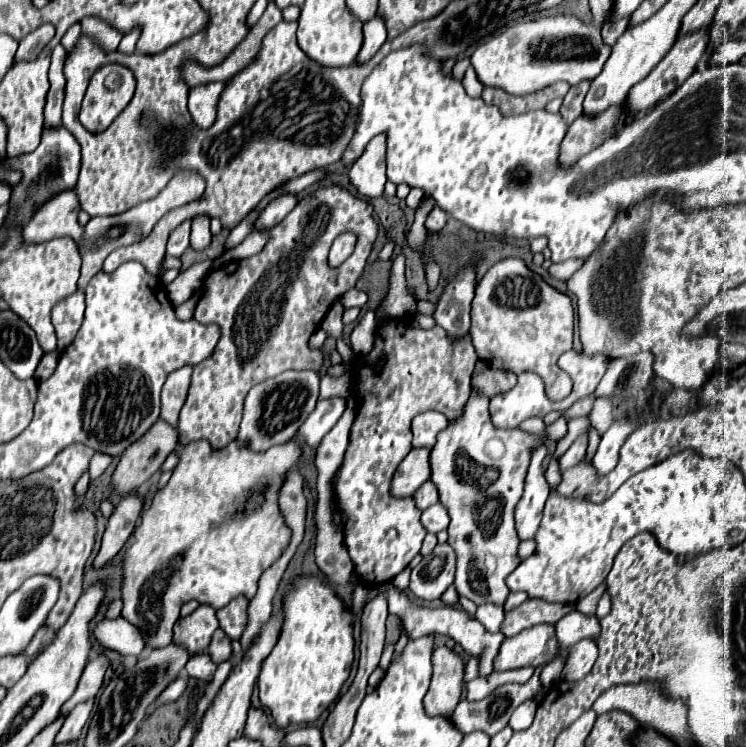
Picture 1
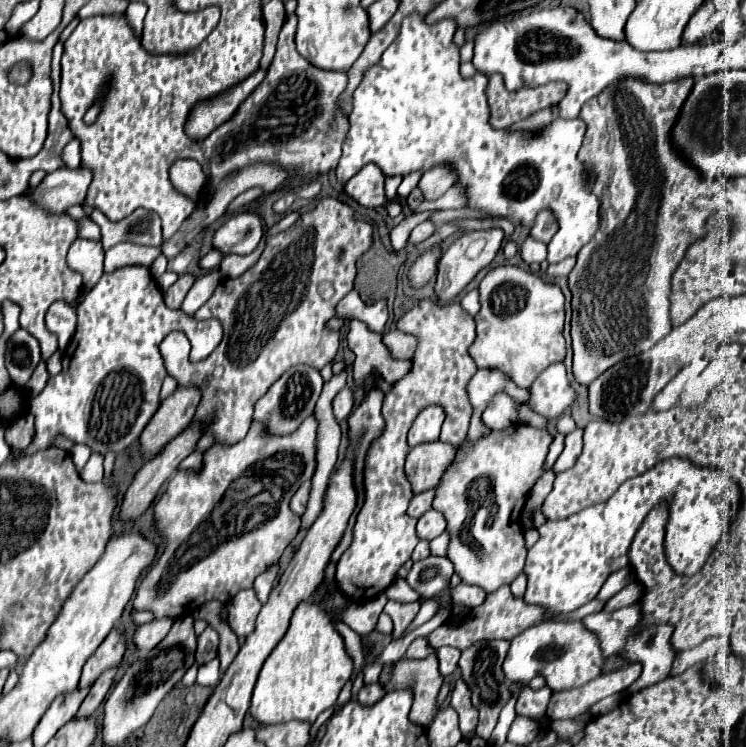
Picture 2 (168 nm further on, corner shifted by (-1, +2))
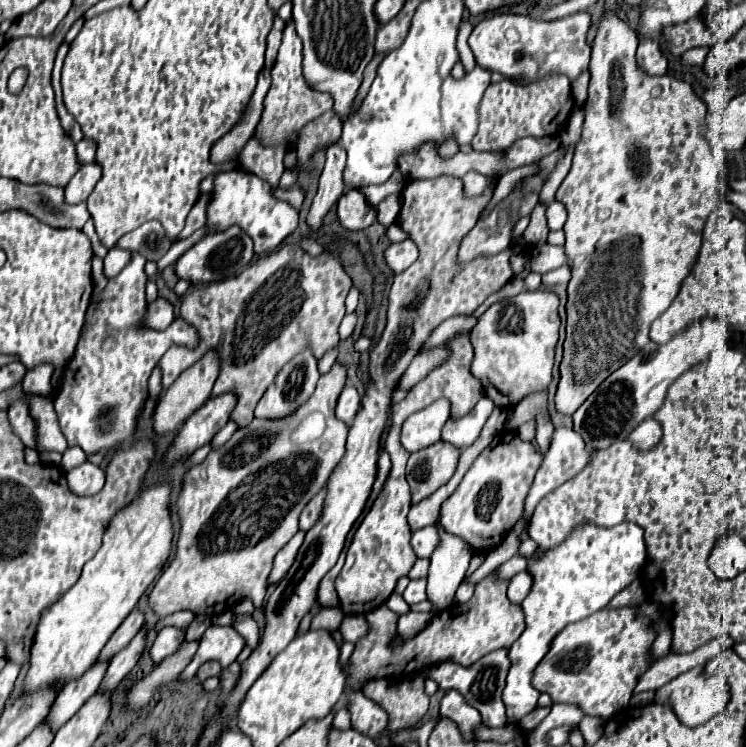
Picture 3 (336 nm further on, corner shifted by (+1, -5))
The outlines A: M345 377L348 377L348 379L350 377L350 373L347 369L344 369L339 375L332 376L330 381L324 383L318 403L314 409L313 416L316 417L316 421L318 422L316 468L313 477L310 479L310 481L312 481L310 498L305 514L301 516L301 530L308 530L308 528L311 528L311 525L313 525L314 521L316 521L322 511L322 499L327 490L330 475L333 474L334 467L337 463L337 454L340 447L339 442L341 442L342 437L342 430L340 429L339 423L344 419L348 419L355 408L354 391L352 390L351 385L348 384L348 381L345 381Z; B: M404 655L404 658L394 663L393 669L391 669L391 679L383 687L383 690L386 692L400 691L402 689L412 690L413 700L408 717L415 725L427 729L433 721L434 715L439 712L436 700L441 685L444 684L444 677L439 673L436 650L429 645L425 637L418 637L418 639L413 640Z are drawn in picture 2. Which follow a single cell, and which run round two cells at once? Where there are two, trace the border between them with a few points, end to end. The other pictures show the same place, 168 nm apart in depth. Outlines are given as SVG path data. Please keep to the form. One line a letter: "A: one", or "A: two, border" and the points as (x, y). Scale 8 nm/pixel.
A: two, border (348, 384), (333, 397), (331, 402), (333, 418), (338, 423)
B: two, border (435, 654), (433, 653), (419, 659), (404, 658)

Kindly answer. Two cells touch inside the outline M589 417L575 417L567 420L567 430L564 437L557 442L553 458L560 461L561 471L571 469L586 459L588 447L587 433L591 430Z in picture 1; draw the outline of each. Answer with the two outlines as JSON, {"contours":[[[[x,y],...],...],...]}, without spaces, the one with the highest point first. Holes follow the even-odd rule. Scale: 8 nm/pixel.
{"contours":[[[[575,417],[567,420],[567,430],[564,437],[561,437],[557,442],[557,448],[554,452],[553,458],[560,458],[563,452],[566,452],[570,445],[577,437],[587,436],[591,430],[591,422],[589,417]]],[[[581,436],[577,437],[570,448],[567,449],[566,452],[561,454],[559,461],[559,468],[561,471],[566,471],[566,469],[571,469],[578,463],[582,462],[582,460],[586,459],[586,452],[588,447],[588,437]]]]}

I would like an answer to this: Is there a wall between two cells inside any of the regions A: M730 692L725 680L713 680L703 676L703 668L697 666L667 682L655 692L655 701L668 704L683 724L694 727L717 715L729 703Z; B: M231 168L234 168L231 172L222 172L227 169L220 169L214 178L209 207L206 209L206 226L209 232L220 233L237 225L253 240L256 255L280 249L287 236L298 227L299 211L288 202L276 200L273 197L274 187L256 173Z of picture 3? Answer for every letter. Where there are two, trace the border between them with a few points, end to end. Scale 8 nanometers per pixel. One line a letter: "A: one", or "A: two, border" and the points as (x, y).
A: one
B: one

